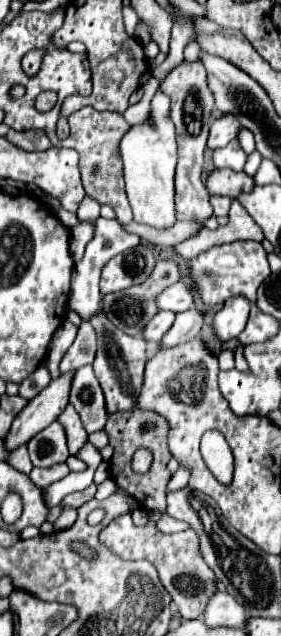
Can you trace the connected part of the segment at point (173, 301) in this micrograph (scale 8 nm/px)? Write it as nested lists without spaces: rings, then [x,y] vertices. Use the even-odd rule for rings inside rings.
[[[174,283],[156,297],[156,307],[162,311],[186,311],[194,305],[194,291],[188,283]]]

